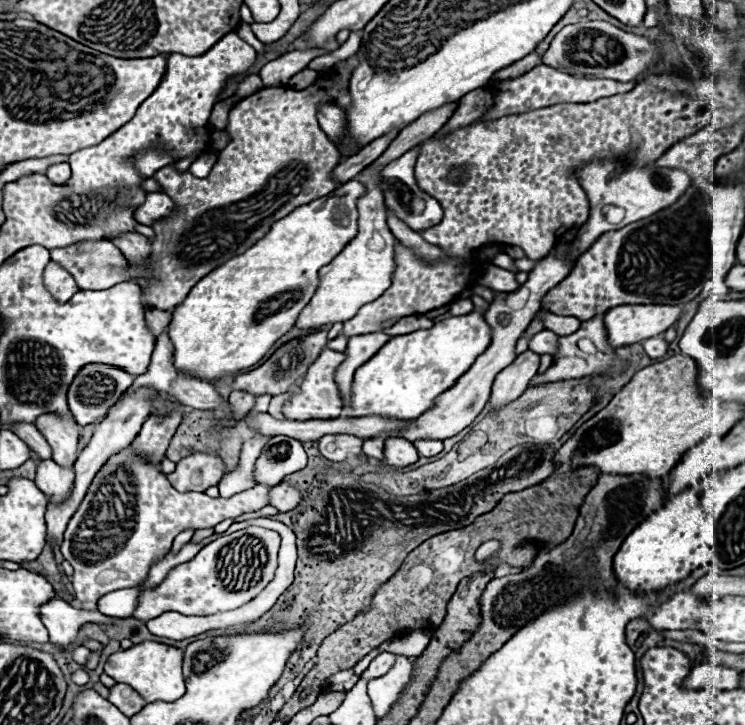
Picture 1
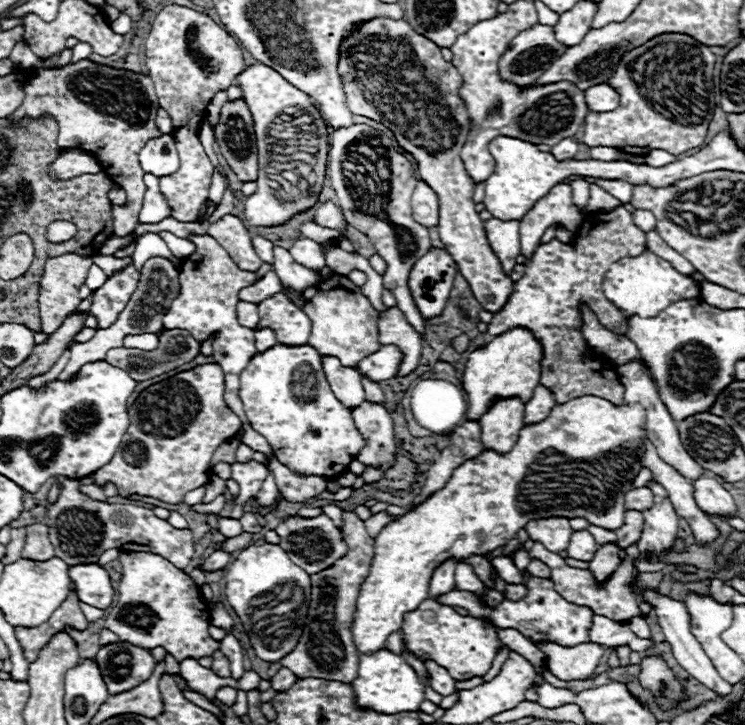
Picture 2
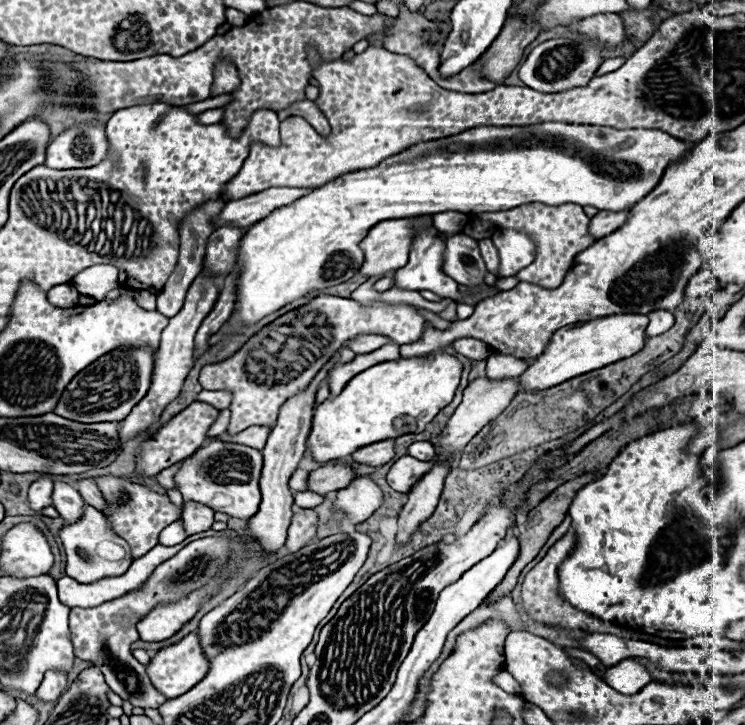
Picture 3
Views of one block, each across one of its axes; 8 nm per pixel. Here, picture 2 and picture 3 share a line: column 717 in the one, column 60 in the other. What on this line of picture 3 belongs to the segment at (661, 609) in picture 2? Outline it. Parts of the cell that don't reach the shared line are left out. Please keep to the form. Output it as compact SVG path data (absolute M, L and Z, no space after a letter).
M48 670L44 674L44 680L40 684L40 688L36 690L36 696L44 702L50 702L50 700L56 700L64 688L68 686L66 682L66 674L64 672L58 672L58 670Z

